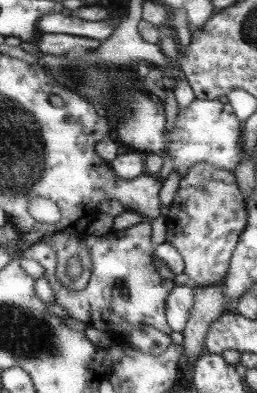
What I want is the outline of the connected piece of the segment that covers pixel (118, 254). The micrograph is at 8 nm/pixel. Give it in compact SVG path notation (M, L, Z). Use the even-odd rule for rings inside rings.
M139 222L125 229L110 229L100 238L84 236L83 241L90 254L92 272L85 287L80 291L68 290L58 282L54 276L56 253L46 243L34 243L19 253L21 258L36 260L42 268L42 277L50 284L54 292L54 302L68 312L70 318L85 323L86 327L98 327L104 323L107 333L126 333L138 324L146 324L158 331L169 335L172 331L168 327L164 316L164 307L168 292L174 287L172 280L164 280L154 270L152 259L156 247L150 243L150 224Z

